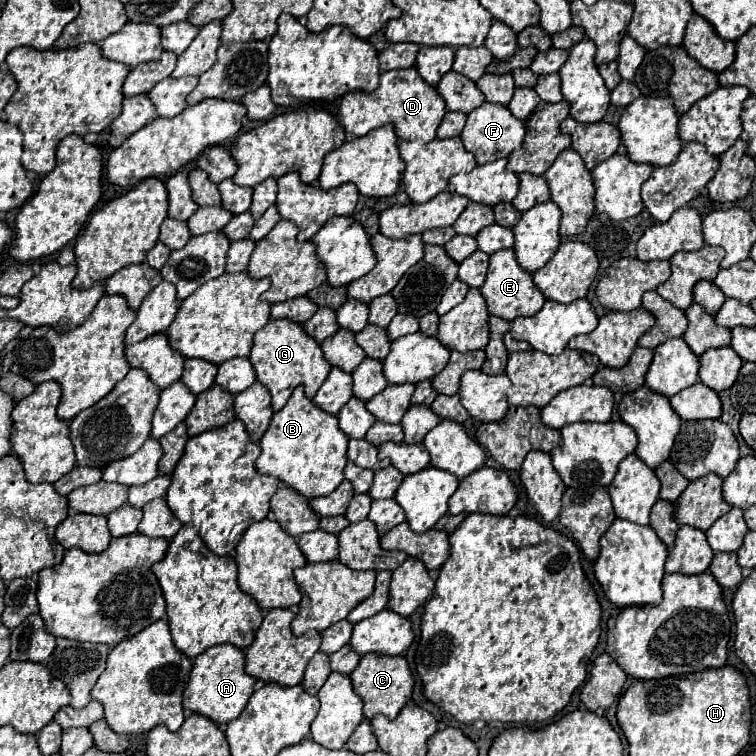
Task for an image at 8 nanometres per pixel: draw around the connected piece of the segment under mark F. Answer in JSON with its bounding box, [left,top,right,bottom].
[461,103,525,165]

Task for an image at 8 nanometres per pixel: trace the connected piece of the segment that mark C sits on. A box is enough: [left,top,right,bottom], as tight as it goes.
[351,653,415,719]

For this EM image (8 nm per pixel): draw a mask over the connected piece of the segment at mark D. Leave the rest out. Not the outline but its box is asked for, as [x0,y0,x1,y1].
[337,67,447,141]

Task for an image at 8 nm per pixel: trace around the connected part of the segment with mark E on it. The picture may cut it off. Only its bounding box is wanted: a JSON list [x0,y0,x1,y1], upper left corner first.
[481,249,545,321]

